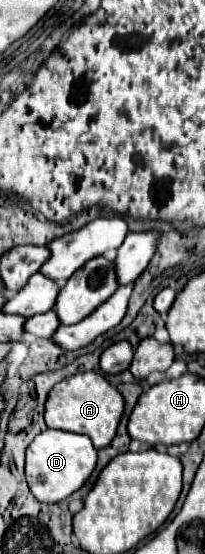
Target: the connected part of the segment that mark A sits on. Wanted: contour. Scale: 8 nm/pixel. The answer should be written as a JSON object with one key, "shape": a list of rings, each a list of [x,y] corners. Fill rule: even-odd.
{"shape":[[[80,372],[58,382],[50,390],[44,418],[46,418],[48,428],[60,428],[60,430],[76,432],[76,434],[86,434],[92,440],[94,448],[100,450],[108,446],[112,438],[116,436],[116,428],[122,418],[122,412],[124,412],[122,394],[102,374]]]}

